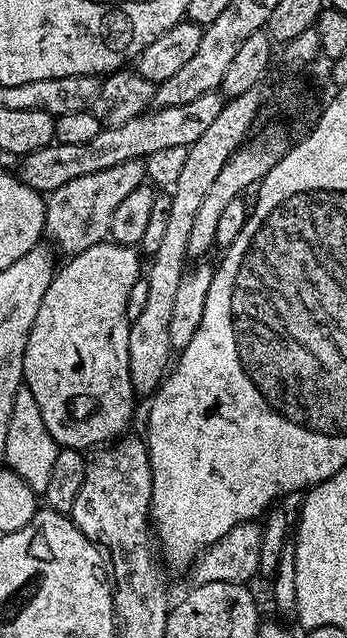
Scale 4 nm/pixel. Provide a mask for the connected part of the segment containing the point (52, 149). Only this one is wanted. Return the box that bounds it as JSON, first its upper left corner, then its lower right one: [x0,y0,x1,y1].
[16,92,223,195]

